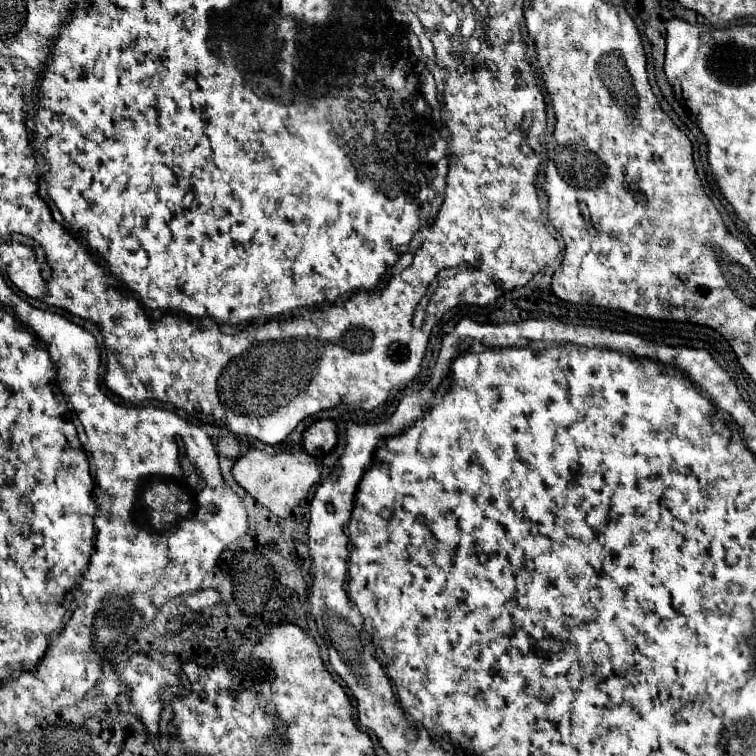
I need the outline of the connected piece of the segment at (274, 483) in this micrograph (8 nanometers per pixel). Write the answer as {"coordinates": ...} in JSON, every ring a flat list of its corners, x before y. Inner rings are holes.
{"coordinates":[[250,448,234,462,232,476,250,496,254,496,262,506,266,506,274,516,286,516,294,506,300,504,300,500,308,496,310,488,320,482,320,464,314,456,306,454,304,450,266,454,264,450]]}

